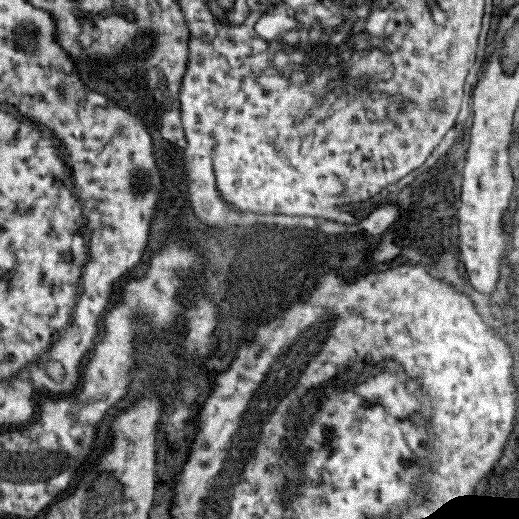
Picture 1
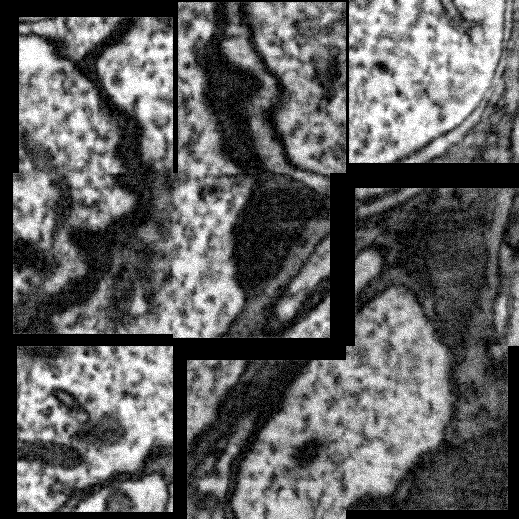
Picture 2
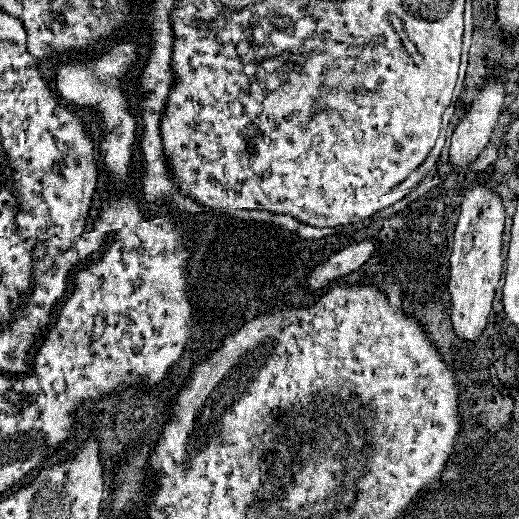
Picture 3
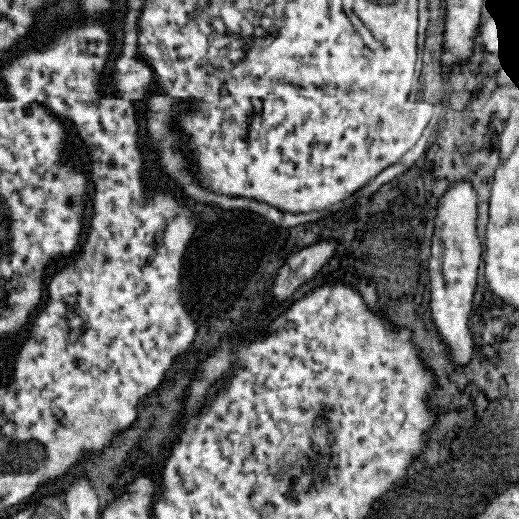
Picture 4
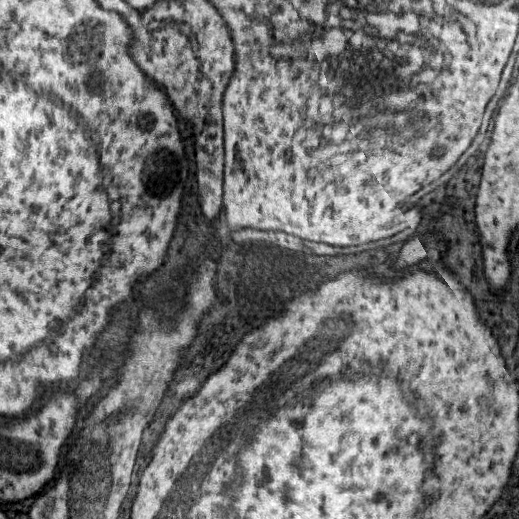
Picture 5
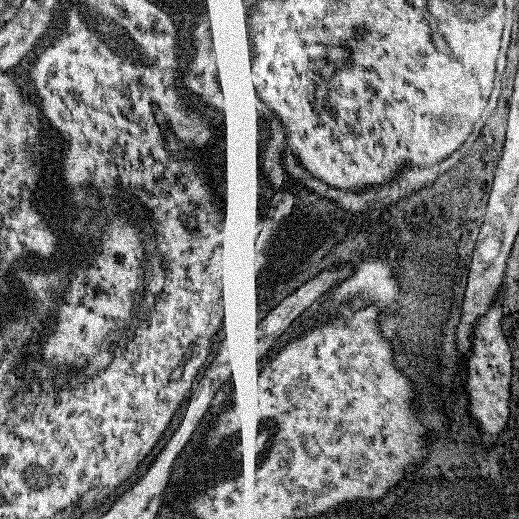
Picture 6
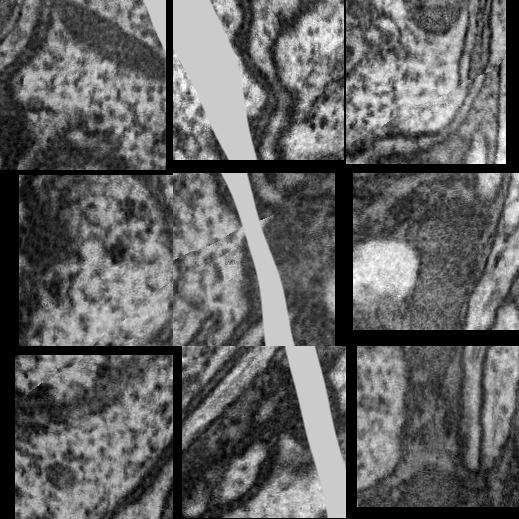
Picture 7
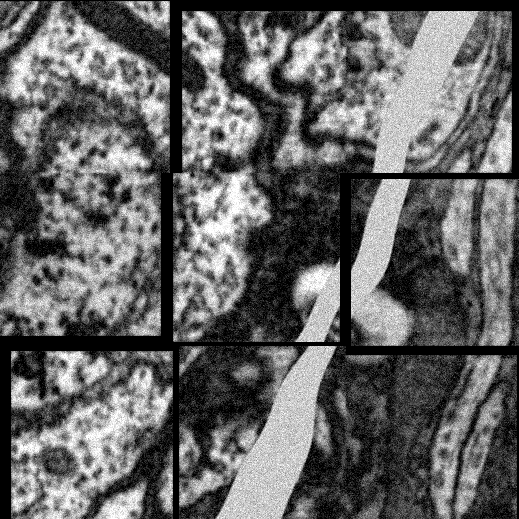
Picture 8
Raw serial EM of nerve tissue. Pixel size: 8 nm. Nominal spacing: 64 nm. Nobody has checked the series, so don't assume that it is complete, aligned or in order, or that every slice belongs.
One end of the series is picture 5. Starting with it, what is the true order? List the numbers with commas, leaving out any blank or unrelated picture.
5, 1, 3, 4, 2, 6, 7, 8

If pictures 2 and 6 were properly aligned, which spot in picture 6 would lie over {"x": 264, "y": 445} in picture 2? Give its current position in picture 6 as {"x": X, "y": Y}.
{"x": 204, "y": 441}

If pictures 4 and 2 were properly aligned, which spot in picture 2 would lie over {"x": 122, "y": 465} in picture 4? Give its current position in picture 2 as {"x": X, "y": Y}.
{"x": 192, "y": 459}

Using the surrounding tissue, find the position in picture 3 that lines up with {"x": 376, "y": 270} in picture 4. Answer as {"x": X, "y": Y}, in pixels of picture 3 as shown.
{"x": 396, "y": 285}

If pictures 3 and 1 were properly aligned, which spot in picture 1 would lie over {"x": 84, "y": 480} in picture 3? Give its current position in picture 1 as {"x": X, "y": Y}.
{"x": 134, "y": 489}

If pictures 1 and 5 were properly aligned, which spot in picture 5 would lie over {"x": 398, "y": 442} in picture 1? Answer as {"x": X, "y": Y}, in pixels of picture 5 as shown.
{"x": 376, "y": 477}

